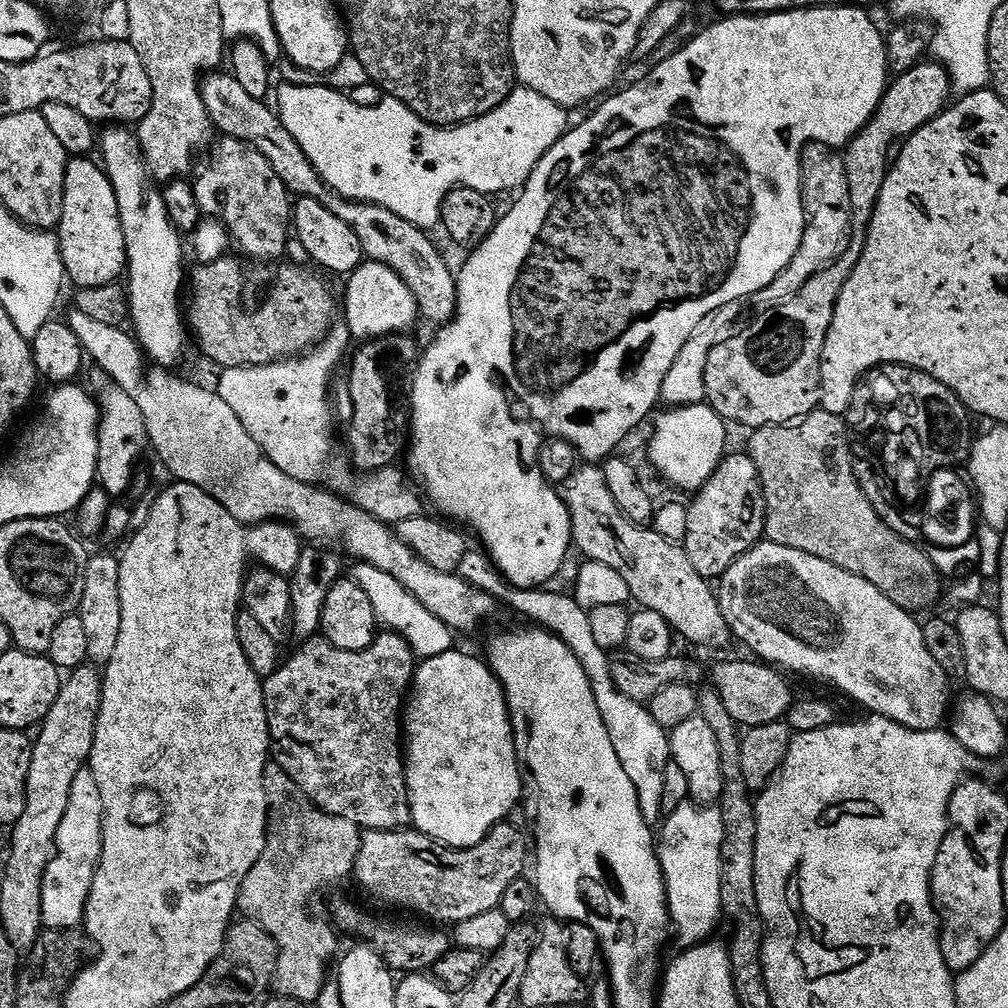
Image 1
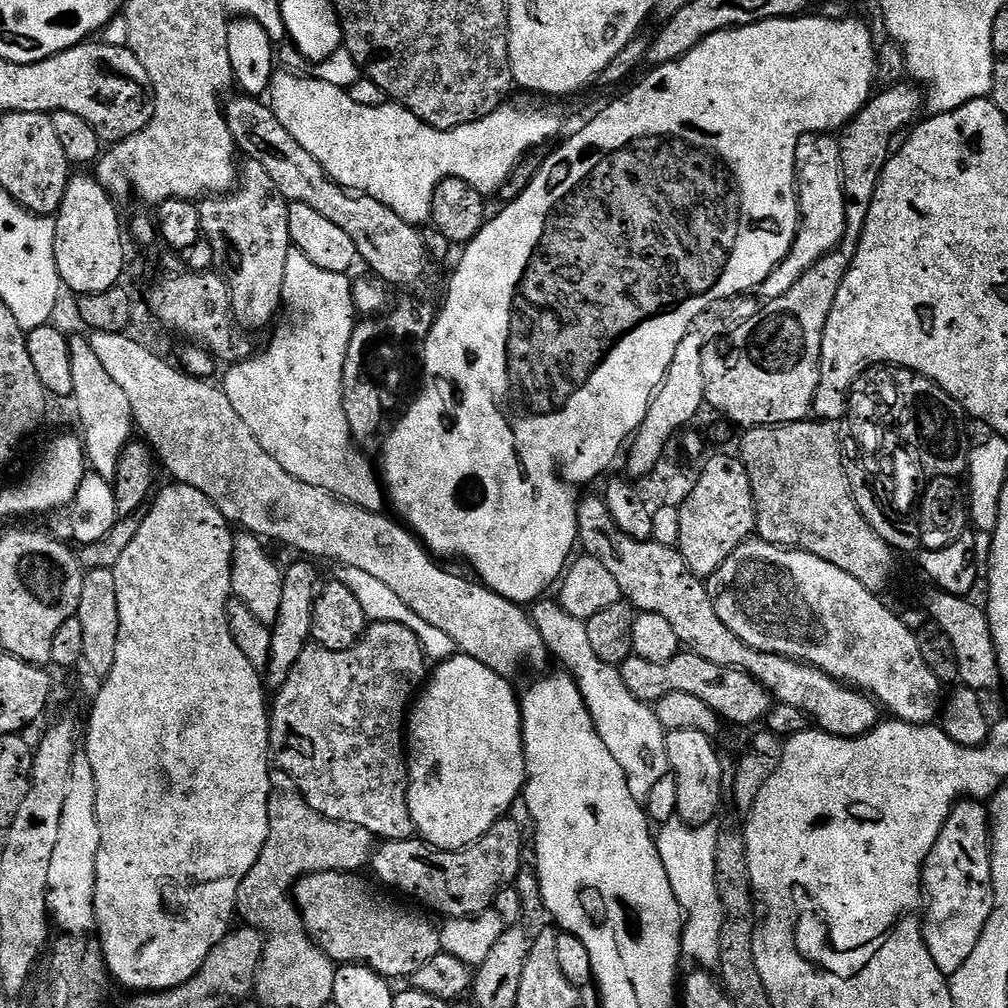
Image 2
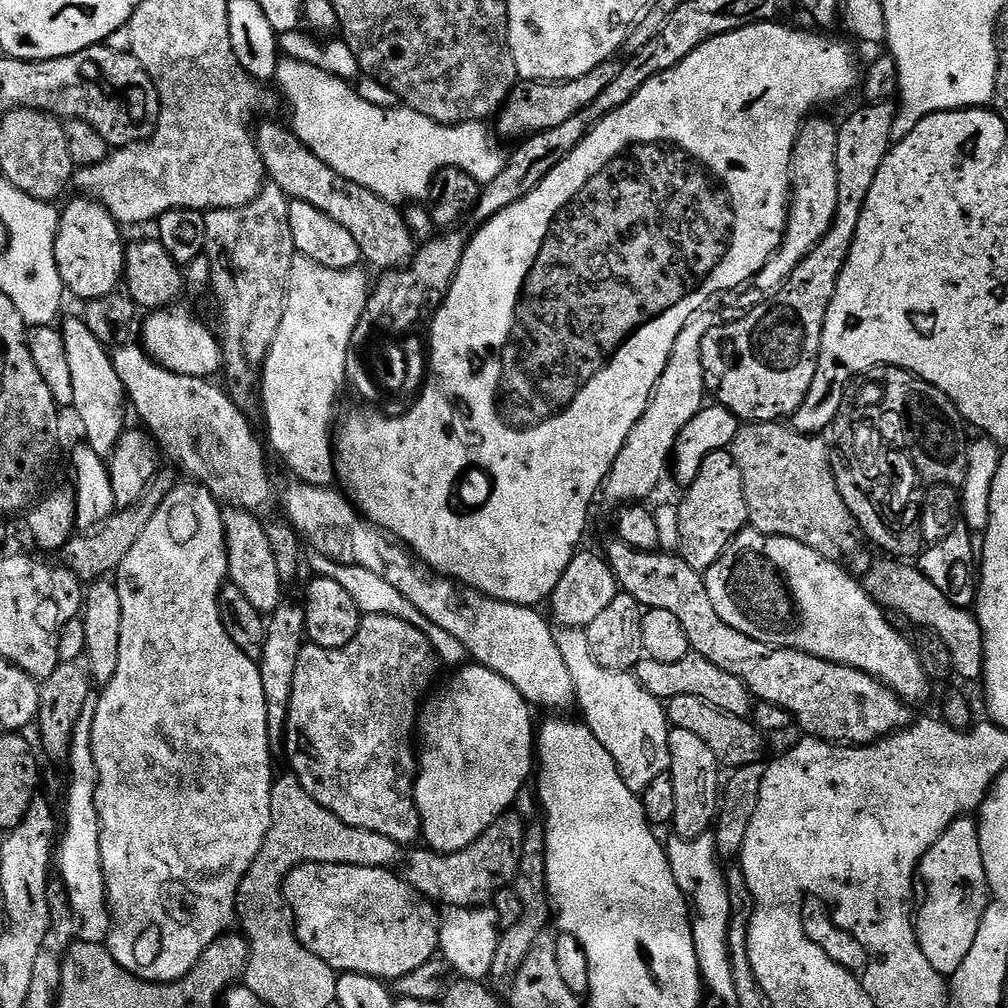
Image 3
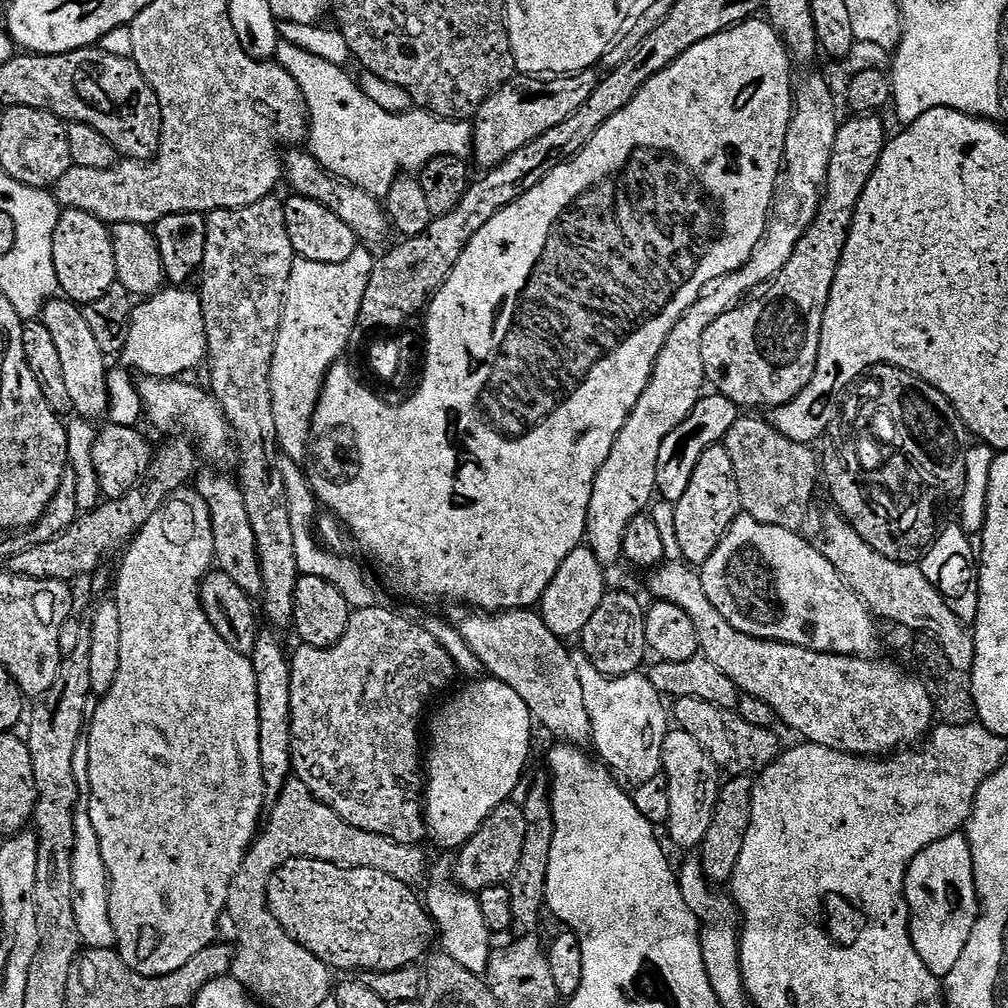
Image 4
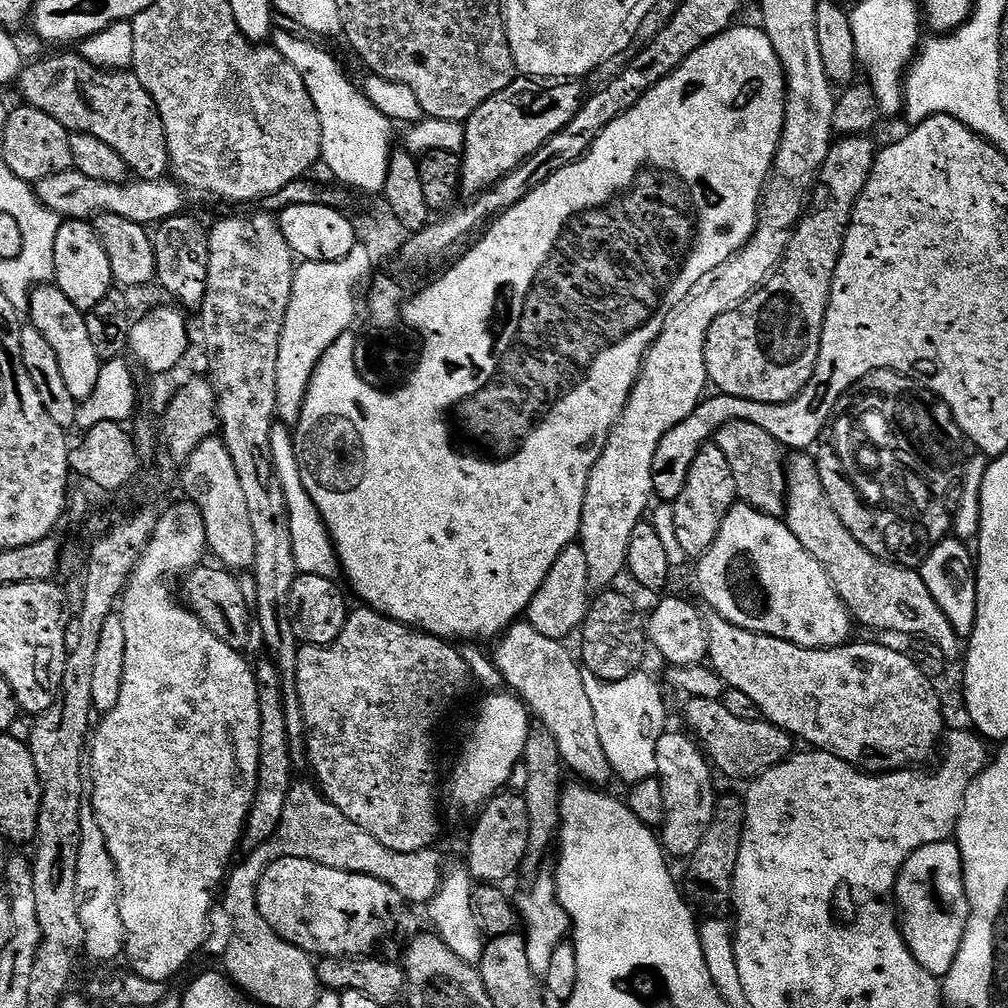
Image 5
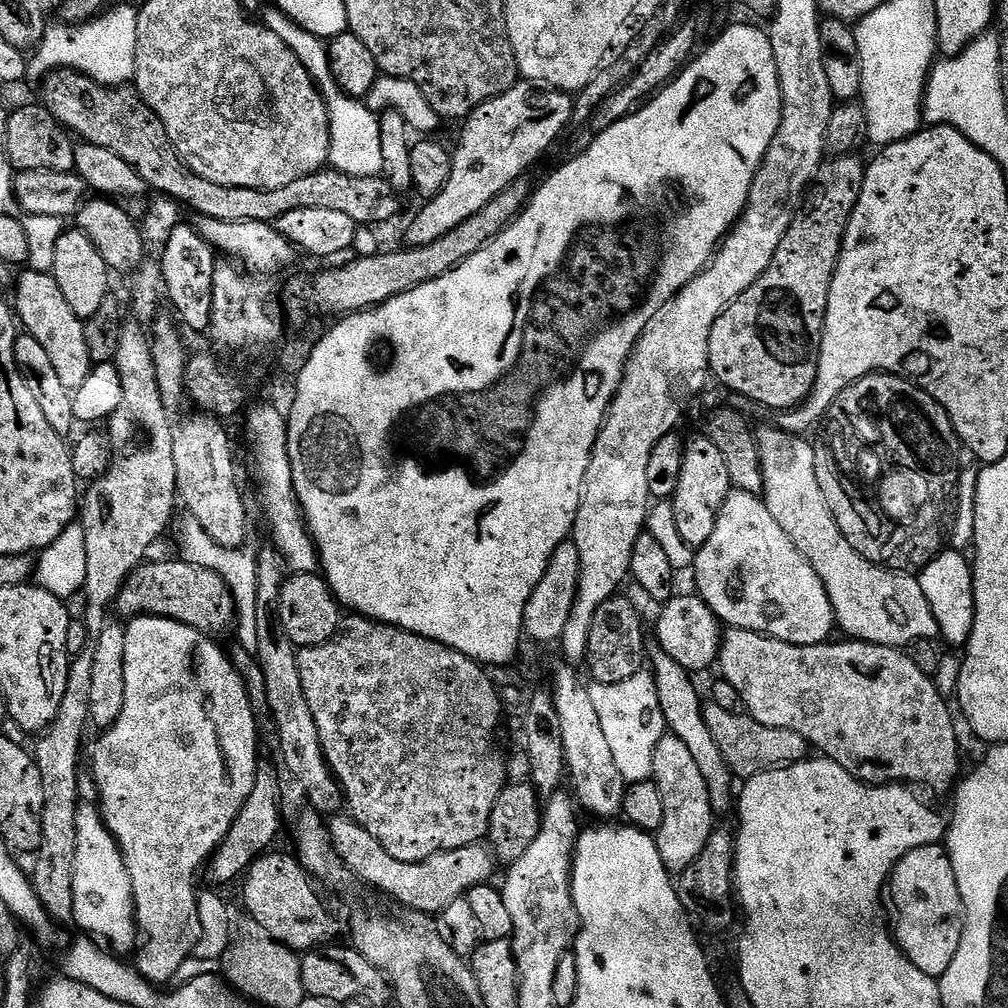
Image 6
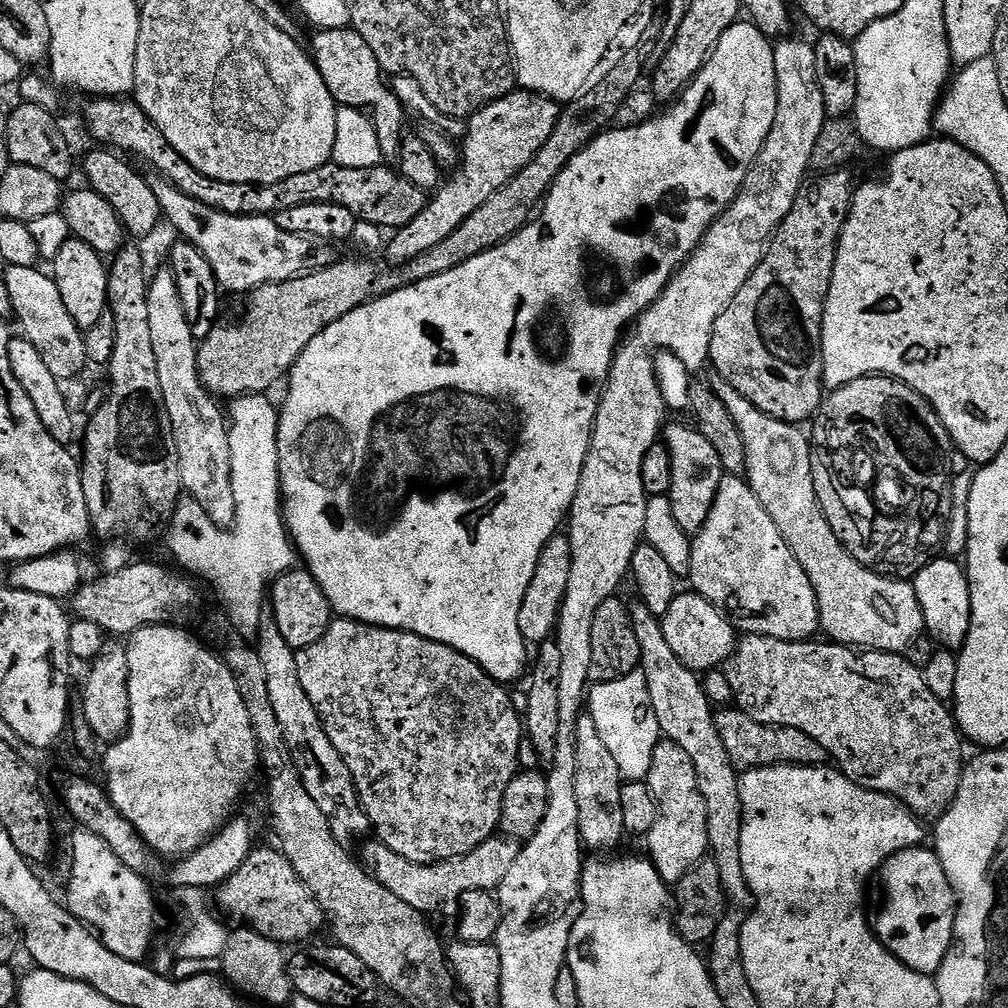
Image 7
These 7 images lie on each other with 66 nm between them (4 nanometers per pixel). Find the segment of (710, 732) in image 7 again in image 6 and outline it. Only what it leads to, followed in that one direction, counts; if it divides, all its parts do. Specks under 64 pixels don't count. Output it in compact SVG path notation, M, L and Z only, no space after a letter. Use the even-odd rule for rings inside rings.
M659 650L653 651L650 656L651 674L656 679L656 689L658 690L658 702L662 706L664 723L667 731L671 735L682 738L682 743L690 749L690 754L702 770L702 778L706 780L706 790L710 796L710 806L713 813L733 811L734 808L734 788L732 792L732 783L734 777L730 766L726 766L726 758L722 758L722 750L718 750L718 742L714 742L710 730L706 727L704 721L704 704L700 700L700 692L696 689L693 677L670 654Z

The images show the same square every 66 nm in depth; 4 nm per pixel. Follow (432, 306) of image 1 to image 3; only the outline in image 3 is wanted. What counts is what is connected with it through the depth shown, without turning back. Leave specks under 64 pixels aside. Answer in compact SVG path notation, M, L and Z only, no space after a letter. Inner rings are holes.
M264 124L260 129L258 127L255 129L254 139L258 154L264 163L267 179L278 185L287 194L289 201L310 202L310 206L322 210L322 214L330 214L330 218L334 218L334 222L339 222L354 237L354 242L358 242L361 257L365 261L369 260L376 270L400 268L407 265L408 261L416 255L418 244L412 239L410 230L407 229L404 212L397 205L386 202L386 198L378 198L378 194L366 190L366 186L358 186L358 182L350 182L346 178L342 178L342 174L330 170L330 166L326 166L326 162L322 162L322 158L315 156L296 137L296 133L292 131L291 127L284 125L283 128L280 124Z

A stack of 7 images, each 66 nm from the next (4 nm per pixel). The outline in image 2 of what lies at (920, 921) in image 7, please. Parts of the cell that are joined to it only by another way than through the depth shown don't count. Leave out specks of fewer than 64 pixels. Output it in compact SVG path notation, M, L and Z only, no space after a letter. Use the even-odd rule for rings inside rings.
M964 798L952 807L950 818L946 818L946 826L942 826L942 834L938 834L938 842L934 842L934 850L930 850L924 863L922 888L927 900L926 915L923 917L924 941L930 956L934 958L934 966L951 978L957 970L966 966L966 958L974 954L974 946L978 946L996 908L996 895L992 889L990 812L981 801Z

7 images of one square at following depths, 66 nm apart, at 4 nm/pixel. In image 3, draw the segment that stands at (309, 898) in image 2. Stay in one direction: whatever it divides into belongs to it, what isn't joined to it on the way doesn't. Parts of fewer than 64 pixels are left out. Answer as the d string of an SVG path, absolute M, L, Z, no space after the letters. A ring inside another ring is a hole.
M299 864L297 868L292 868L290 874L284 879L284 900L288 904L298 942L302 942L302 946L306 950L310 950L310 954L322 958L322 962L326 962L326 966L330 966L338 974L353 972L363 976L372 976L376 980L394 982L398 978L410 974L413 970L418 970L418 966L426 966L426 962L434 959L440 951L441 913L433 901L421 892L414 891L399 871L392 871L396 870L391 867L375 868L374 866L350 866L349 864Z

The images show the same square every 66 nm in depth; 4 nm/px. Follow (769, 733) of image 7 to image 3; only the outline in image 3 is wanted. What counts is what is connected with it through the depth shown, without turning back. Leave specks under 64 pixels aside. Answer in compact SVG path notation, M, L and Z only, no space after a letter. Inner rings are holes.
M682 694L682 698L667 701L666 711L668 723L672 728L686 730L694 734L710 746L714 758L721 766L728 770L735 770L742 766L761 763L764 756L765 733L761 732L751 719L726 714L718 710L718 706L710 706L710 702L702 702L702 698L690 698L690 694Z

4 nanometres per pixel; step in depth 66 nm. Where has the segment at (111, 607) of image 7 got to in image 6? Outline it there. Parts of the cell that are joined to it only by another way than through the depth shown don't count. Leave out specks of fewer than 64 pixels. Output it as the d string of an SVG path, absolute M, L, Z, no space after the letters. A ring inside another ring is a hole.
M183 558L175 559L141 564L124 583L124 588L114 603L115 611L120 611L124 618L161 616L167 620L177 620L198 630L202 635L213 638L221 638L231 628L233 631L236 624L236 603L222 574L194 566Z

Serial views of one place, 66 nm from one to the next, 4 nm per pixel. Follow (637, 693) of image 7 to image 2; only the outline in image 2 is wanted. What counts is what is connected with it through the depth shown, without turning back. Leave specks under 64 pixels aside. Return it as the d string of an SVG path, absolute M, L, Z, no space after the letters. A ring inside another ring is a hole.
M541 598L531 605L530 615L538 634L542 634L544 645L553 657L561 660L569 676L576 679L578 690L594 718L594 726L606 742L606 750L618 758L618 766L626 774L630 794L643 802L650 790L666 775L669 775L668 751L666 750L666 730L658 722L653 705L643 704L634 694L630 694L622 674L615 664L602 662L590 646L588 625L583 620L574 618L555 599Z

